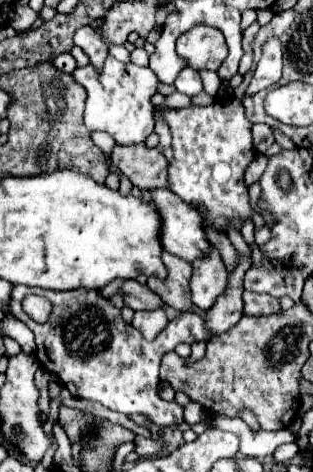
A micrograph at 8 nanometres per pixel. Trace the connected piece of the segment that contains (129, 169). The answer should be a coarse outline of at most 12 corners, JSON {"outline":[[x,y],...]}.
{"outline":[[115,145],[111,161],[139,189],[167,187],[159,147]]}

